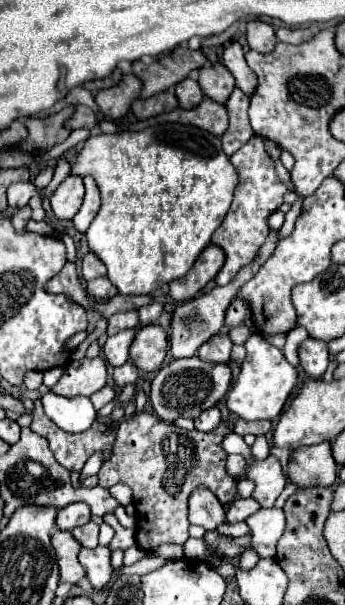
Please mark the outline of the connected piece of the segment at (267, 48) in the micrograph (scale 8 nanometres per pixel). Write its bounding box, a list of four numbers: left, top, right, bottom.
[248,20,276,52]

